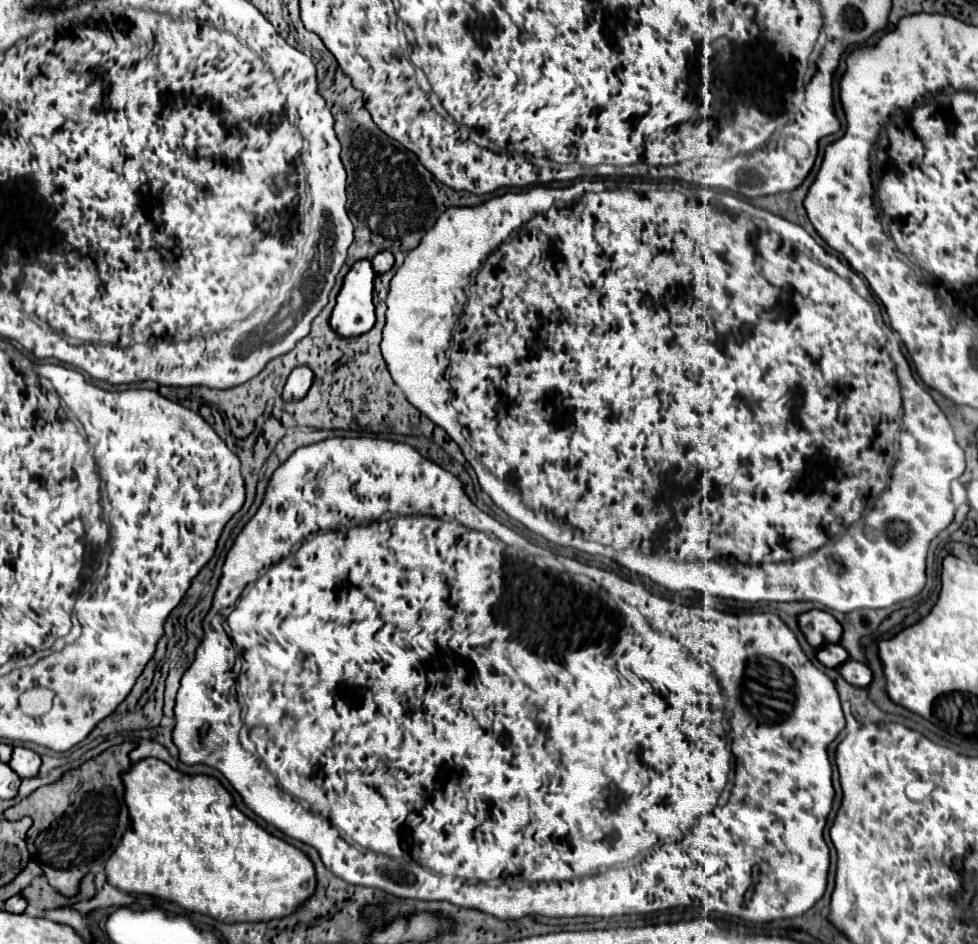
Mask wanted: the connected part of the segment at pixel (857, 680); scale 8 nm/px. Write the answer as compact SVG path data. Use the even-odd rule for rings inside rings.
M856 660L844 662L844 666L840 666L840 672L854 686L862 686L864 688L864 686L868 686L872 682L870 668L866 664L862 664L862 662L856 662Z

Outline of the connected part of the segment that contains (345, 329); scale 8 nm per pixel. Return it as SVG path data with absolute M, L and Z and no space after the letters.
M370 260L356 262L346 274L344 282L352 282L352 284L342 286L330 318L332 328L340 336L346 336L346 338L360 336L374 326L376 322L374 304L372 304L374 276L376 272Z

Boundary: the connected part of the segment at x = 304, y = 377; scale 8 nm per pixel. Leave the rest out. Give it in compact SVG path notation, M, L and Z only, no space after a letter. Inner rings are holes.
M308 366L294 368L284 386L284 400L300 400L310 390L312 380L314 380L314 372Z

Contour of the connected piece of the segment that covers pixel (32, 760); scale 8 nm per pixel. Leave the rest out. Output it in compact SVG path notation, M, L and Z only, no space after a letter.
M16 746L8 764L20 778L32 778L40 770L40 756L24 746Z

